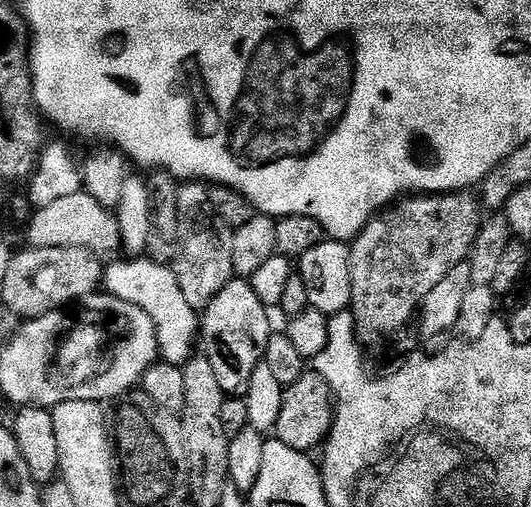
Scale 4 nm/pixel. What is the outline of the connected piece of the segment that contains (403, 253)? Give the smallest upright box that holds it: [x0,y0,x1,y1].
[349,191,483,350]

